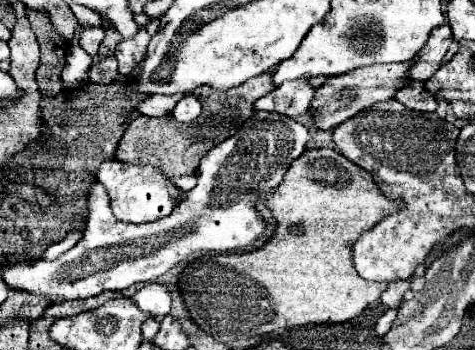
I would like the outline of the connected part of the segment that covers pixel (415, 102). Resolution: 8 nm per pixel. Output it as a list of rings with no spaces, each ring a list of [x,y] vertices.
[[[409,82],[395,94],[395,100],[407,108],[419,110],[419,112],[435,112],[437,110],[437,100],[431,94],[425,94],[423,82]]]

